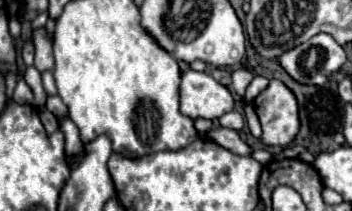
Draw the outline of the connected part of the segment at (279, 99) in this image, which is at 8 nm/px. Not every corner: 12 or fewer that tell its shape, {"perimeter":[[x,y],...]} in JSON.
{"perimeter":[[278,79],[254,101],[262,143],[288,147],[300,131],[294,93]]}

